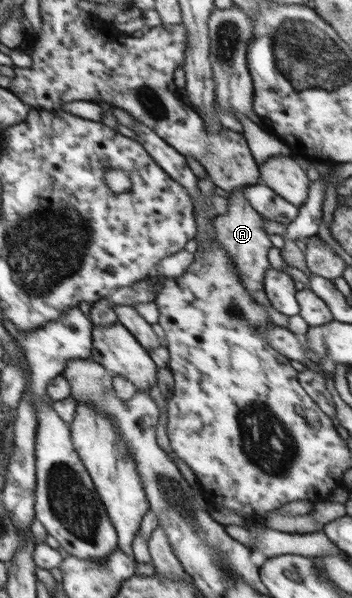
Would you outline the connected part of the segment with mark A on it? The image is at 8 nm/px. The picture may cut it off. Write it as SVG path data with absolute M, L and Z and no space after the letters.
M246 185L229 192L232 197L230 197L229 200L230 208L228 209L228 213L224 215L216 214L214 217L213 224L215 226L217 242L221 244L221 247L225 249L227 254L230 254L229 257L236 267L237 275L240 277L246 292L249 292L249 295L266 309L269 319L274 325L287 328L288 316L278 312L271 305L264 290L263 280L266 271L272 267L268 260L268 253L273 246L270 239L268 239L268 233L264 231L259 212L256 212L256 210L247 203L246 197L242 193L244 188L246 188Z

